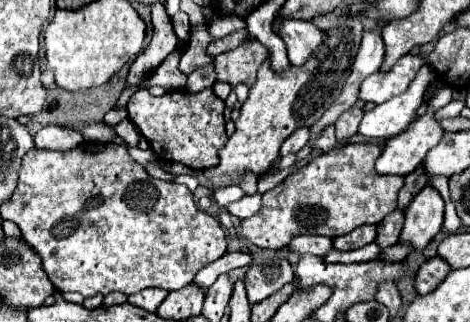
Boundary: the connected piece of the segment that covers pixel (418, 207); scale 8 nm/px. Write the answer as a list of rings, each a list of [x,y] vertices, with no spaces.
[[[426,186],[406,208],[406,222],[400,240],[422,250],[440,232],[442,220],[444,200],[434,186]]]

